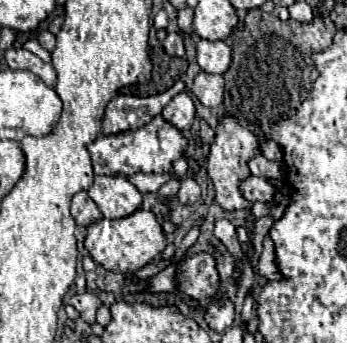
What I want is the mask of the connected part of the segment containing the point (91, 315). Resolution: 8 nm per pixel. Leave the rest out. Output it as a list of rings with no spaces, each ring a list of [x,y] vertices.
[[[85,292],[85,294],[75,294],[67,300],[79,314],[85,322],[89,324],[95,324],[95,314],[97,314],[97,308],[101,306],[101,300],[99,296],[95,296],[93,292]]]

